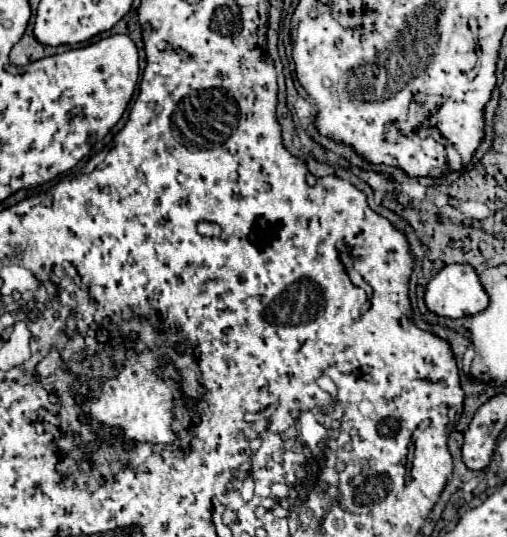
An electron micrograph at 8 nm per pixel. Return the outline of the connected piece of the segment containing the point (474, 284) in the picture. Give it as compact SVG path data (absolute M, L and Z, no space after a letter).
M449 264L433 276L425 290L425 306L447 318L463 318L485 310L489 296L485 294L475 270L465 264Z

